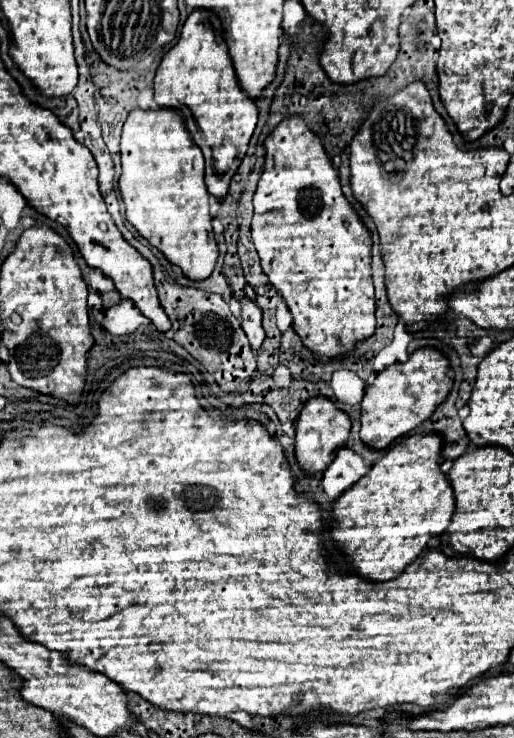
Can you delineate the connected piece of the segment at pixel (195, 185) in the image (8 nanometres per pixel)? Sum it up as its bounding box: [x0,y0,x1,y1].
[119,108,219,280]

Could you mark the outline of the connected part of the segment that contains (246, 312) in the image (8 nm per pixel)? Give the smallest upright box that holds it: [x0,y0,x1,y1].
[239,296,265,350]

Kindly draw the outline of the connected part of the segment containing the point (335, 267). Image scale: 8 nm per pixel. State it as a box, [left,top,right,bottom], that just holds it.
[251,116,375,356]

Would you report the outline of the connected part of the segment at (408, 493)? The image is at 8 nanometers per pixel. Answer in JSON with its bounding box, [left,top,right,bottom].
[333,434,455,582]

